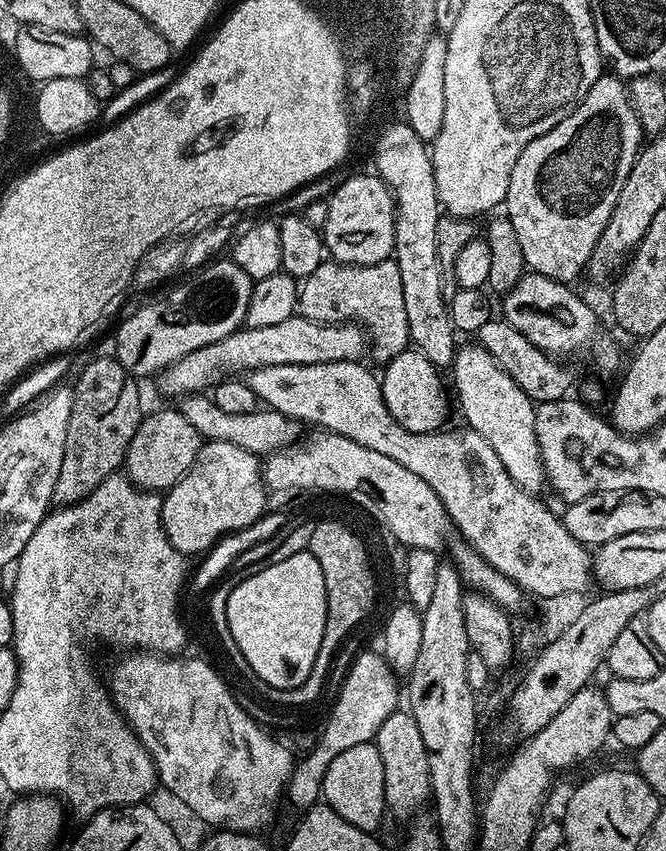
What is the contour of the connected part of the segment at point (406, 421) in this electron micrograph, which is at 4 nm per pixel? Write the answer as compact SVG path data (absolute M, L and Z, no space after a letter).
M406 350L402 354L398 354L396 357L393 358L393 360L387 361L383 365L384 368L384 374L379 377L380 386L381 386L381 392L382 392L382 398L385 400L386 409L389 410L390 414L394 416L394 418L406 428L406 430L414 431L414 432L435 432L437 430L443 429L445 427L444 419L448 416L448 400L450 404L450 396L448 393L448 396L446 393L444 393L444 382L446 386L446 380L443 380L441 369L435 368L430 361L426 357L424 357L421 352L417 352L415 350Z

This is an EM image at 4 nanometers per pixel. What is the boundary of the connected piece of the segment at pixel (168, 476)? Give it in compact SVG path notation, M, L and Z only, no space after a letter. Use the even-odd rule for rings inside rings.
M175 407L160 408L143 417L130 438L130 446L124 455L123 471L138 488L157 494L174 487L191 469L191 464L198 458L202 439L194 430L189 419Z

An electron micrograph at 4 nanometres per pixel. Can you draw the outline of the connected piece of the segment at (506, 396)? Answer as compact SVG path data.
M478 342L461 343L452 359L450 380L456 386L454 400L460 403L463 422L469 429L476 431L489 442L491 449L498 454L498 459L506 468L506 473L522 490L540 494L546 488L544 463L538 446L536 433L536 404L521 388L490 358L487 350Z

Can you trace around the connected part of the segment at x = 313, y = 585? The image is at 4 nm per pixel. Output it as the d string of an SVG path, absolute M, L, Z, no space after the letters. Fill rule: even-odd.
M307 550L290 554L282 562L265 563L258 574L248 576L246 582L232 591L224 608L230 634L242 654L244 662L252 667L258 678L274 688L304 687L311 668L322 656L322 634L326 626L326 582L322 578L322 566Z

